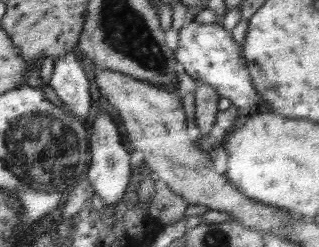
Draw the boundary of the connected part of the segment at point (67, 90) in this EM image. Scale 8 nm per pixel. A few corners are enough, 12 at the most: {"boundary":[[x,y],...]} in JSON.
{"boundary":[[74,52],[55,59],[48,84],[85,122],[91,83]]}

